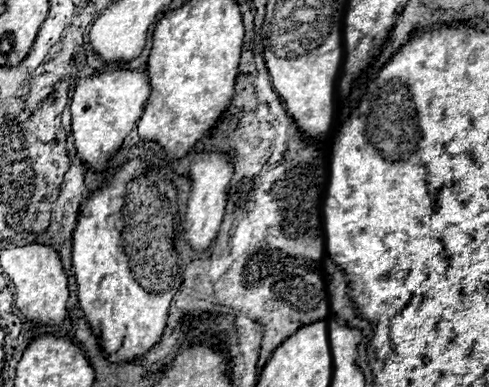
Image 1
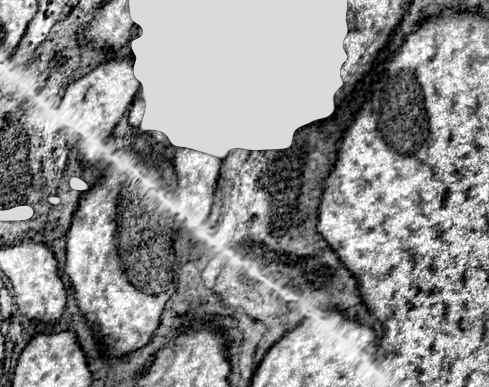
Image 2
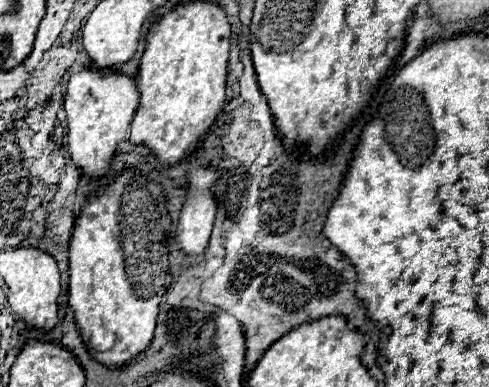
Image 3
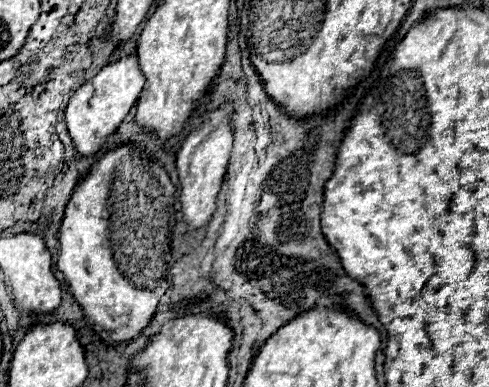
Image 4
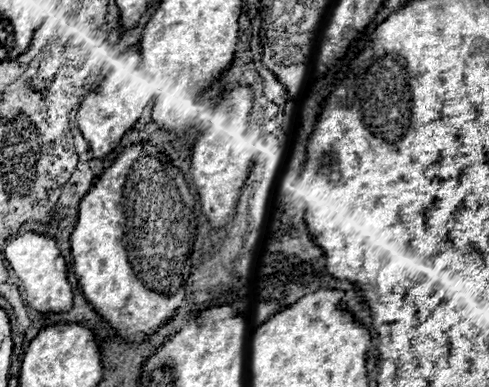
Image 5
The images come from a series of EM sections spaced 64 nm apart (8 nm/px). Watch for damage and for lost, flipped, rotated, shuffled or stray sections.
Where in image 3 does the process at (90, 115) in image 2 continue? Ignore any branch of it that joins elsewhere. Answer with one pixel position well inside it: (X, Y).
(100, 107)

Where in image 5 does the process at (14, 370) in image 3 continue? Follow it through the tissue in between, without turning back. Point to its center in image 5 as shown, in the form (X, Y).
(62, 363)

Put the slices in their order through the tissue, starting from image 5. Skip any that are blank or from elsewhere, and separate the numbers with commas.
5, 4, 2, 1, 3

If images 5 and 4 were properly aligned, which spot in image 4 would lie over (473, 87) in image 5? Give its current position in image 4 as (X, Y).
(488, 93)

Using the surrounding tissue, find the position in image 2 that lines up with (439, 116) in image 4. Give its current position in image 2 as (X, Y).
(435, 112)

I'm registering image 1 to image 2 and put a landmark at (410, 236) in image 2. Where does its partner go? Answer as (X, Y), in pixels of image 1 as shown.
(404, 239)

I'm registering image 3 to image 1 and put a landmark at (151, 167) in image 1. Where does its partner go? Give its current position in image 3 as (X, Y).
(144, 166)

